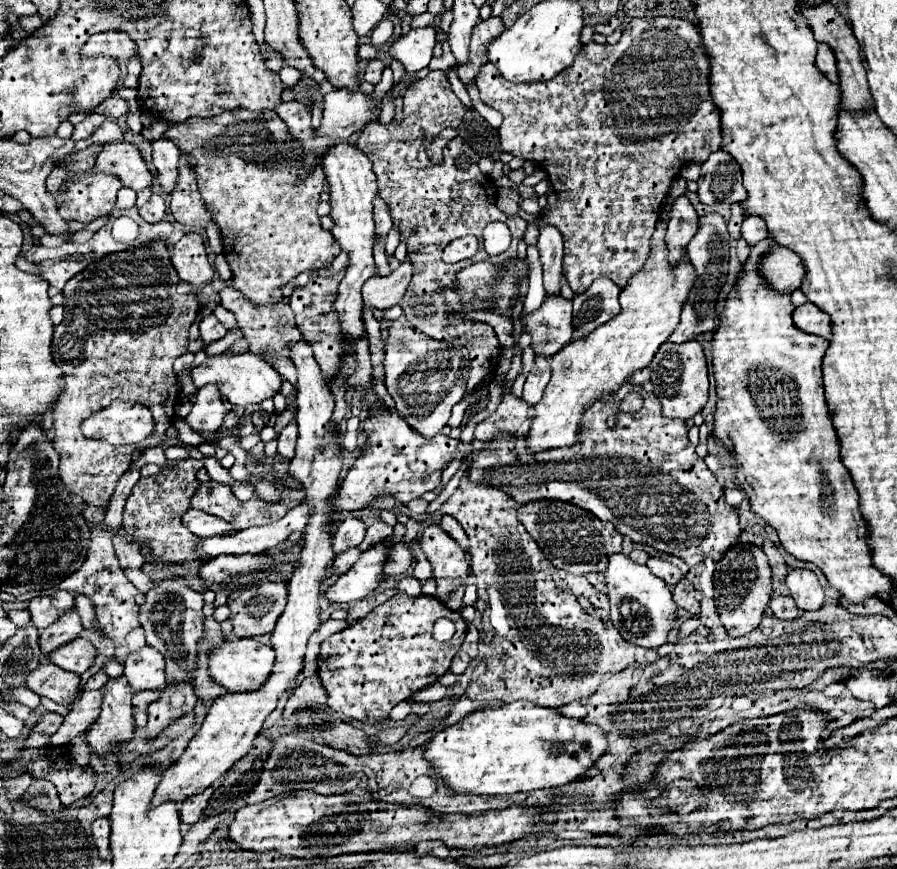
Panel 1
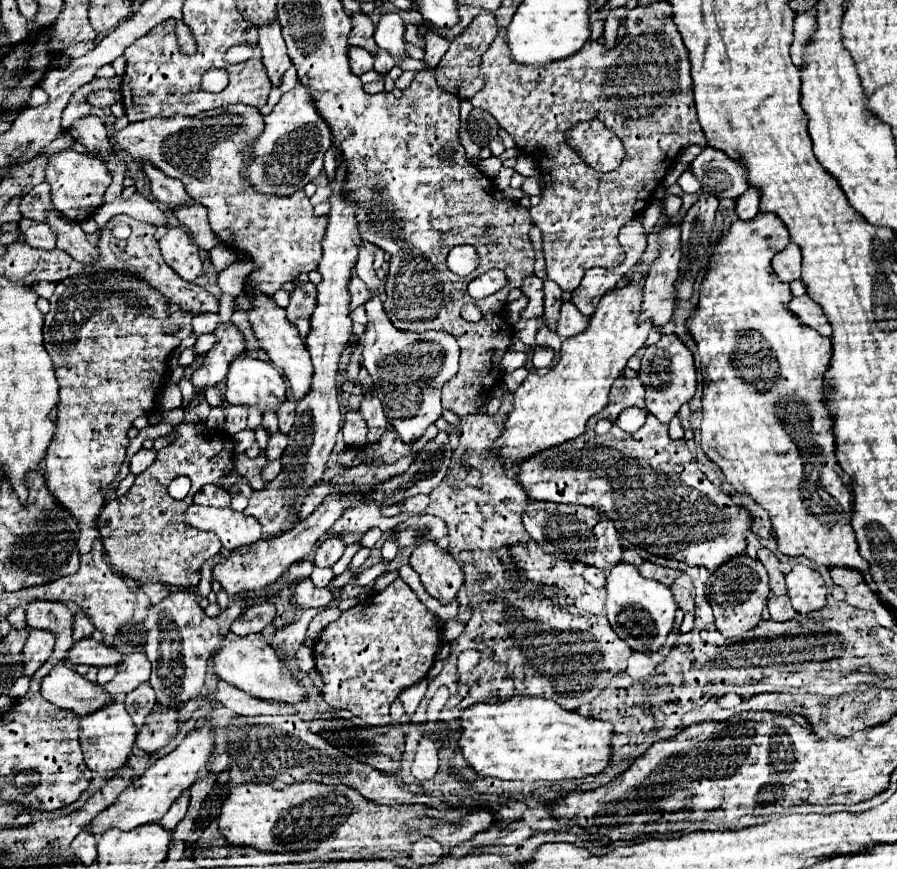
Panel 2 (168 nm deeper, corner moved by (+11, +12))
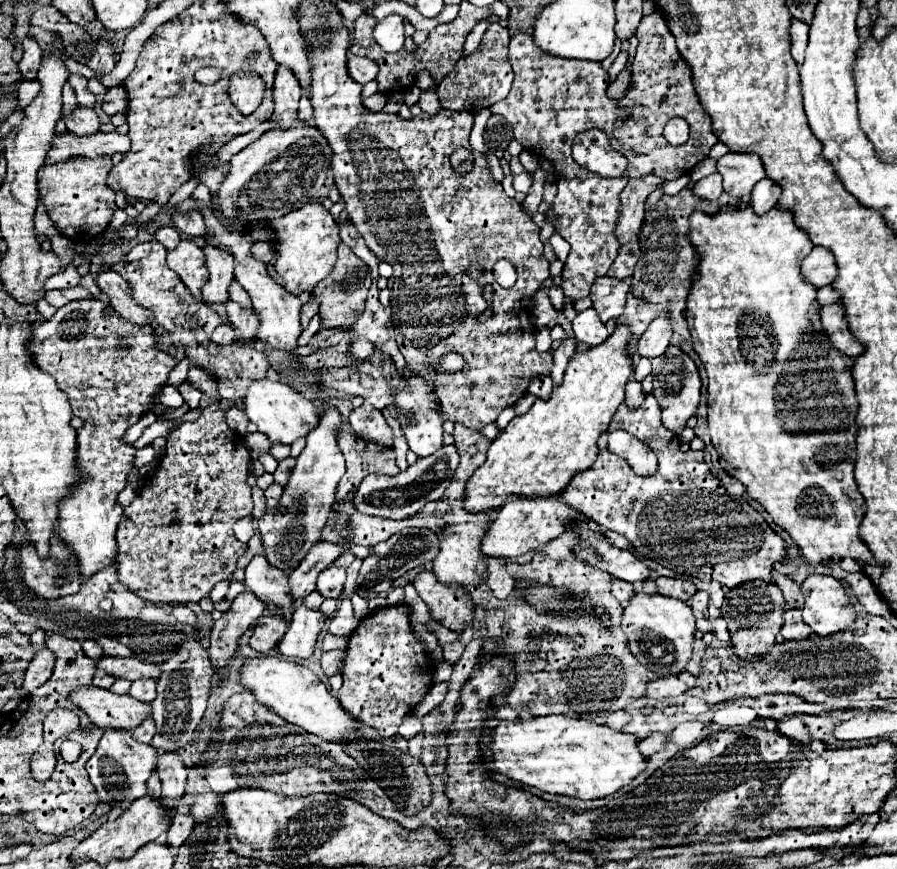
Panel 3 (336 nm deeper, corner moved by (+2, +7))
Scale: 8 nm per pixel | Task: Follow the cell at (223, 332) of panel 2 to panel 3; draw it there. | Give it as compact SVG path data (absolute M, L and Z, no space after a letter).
M227 301L225 307L227 307L227 317L233 323L233 327L239 329L243 339L249 341L255 335L257 325L259 325L257 311L253 307L241 307L239 303L233 303L233 301Z

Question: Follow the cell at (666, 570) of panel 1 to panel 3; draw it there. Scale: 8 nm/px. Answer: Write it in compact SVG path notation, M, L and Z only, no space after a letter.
M659 577L657 579L657 589L665 597L673 597L673 599L681 599L681 601L687 601L697 591L697 587L691 581L669 579L669 577Z

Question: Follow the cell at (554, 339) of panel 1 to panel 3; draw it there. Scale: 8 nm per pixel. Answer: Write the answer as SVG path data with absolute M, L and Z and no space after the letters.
M585 309L575 317L573 331L575 337L587 347L601 345L609 337L607 327L601 323L601 319L597 319L597 313L593 309Z

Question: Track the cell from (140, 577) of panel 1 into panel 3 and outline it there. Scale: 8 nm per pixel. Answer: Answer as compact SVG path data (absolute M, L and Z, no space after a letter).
M177 605L173 607L173 617L179 621L179 623L185 623L189 627L197 627L197 615L187 607L187 605Z

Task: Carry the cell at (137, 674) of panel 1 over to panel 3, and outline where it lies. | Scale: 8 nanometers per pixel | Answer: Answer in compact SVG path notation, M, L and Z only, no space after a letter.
M141 679L141 681L133 681L131 685L131 691L129 695L143 701L143 703L151 703L155 697L157 697L157 691L155 691L155 681L153 679Z

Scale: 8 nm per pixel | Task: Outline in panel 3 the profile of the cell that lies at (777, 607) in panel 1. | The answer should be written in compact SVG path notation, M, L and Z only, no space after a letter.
M789 609L785 611L785 625L781 629L781 635L785 641L801 641L813 635L813 629L809 629L809 625L805 625L805 621L801 619L801 611L799 609Z

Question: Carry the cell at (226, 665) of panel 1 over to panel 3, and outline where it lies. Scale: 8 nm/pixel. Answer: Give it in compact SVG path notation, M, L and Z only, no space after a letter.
M261 655L245 661L241 669L241 683L253 691L259 703L273 709L287 723L299 725L307 733L313 733L325 741L333 743L357 741L353 733L359 729L359 723L355 723L355 719L341 707L339 699L331 695L327 685L307 667L283 661L279 657Z

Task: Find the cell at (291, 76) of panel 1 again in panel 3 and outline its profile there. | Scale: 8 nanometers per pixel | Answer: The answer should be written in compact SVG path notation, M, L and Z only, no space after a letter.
M302 95L299 101L298 118L305 124L312 126L314 123L313 108L311 100L306 95Z

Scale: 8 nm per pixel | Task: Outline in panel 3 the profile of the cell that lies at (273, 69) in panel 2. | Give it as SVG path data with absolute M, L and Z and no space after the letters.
M277 69L275 75L275 87L273 87L273 127L271 129L291 129L297 119L299 99L301 99L301 87L297 85L297 79L289 69Z

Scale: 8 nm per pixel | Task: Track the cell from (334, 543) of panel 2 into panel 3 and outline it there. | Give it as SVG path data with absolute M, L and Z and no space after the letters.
M331 565L329 569L321 571L317 577L317 591L325 599L339 599L345 587L345 569Z

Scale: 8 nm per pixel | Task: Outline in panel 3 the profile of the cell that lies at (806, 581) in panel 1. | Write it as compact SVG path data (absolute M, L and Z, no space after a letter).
M809 575L801 589L805 595L803 621L819 637L851 629L857 615L841 581L831 575Z

